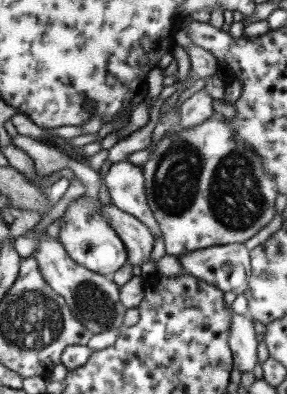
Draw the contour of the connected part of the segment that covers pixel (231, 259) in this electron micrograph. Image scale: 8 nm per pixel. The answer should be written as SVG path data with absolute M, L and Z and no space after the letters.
M232 243L198 249L197 251L179 255L177 258L187 275L206 281L208 284L222 290L222 292L234 292L238 295L243 294L248 288L251 275L251 258L244 243Z

